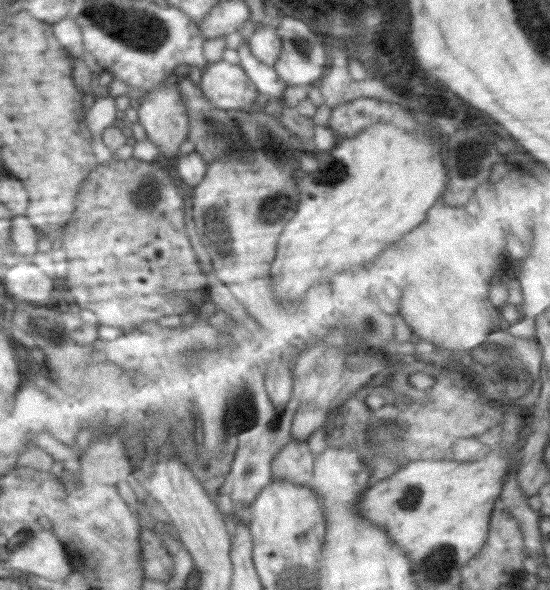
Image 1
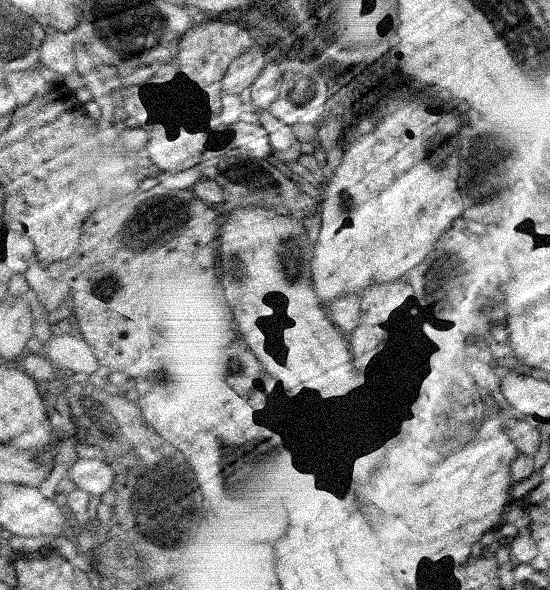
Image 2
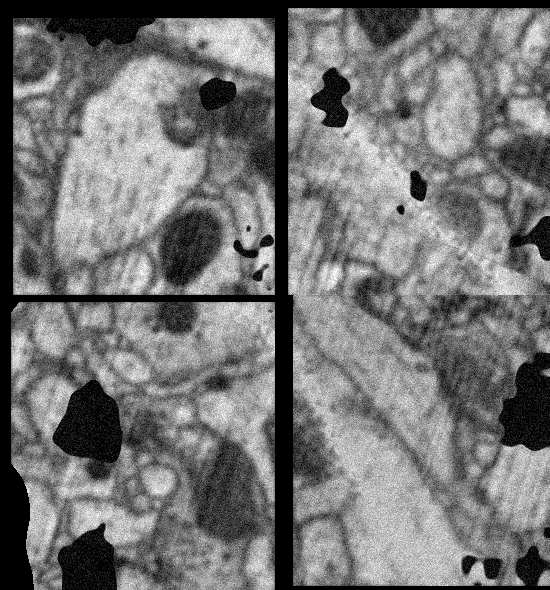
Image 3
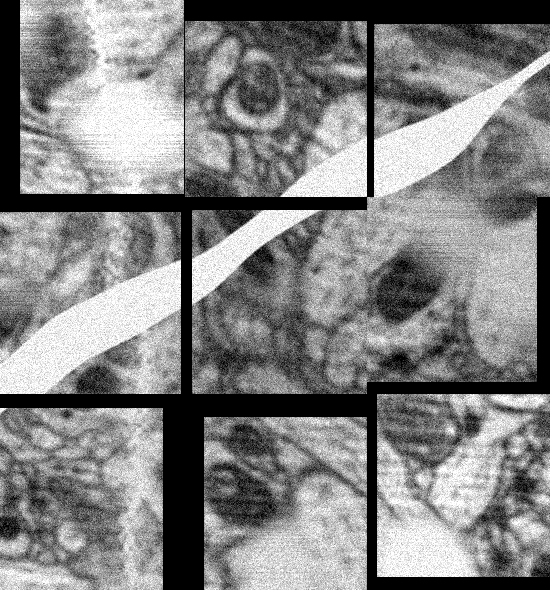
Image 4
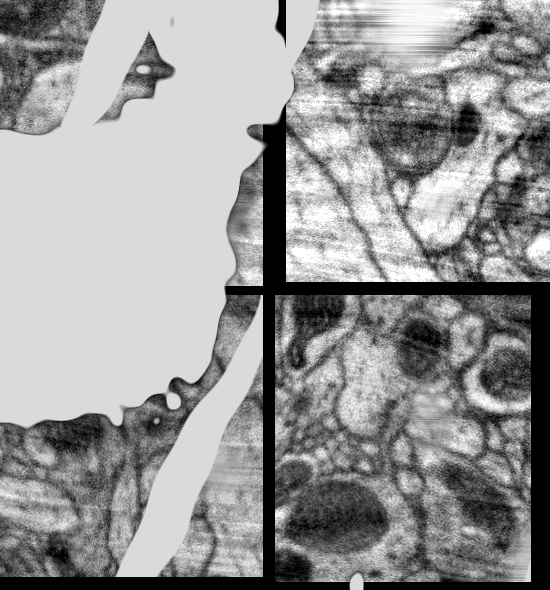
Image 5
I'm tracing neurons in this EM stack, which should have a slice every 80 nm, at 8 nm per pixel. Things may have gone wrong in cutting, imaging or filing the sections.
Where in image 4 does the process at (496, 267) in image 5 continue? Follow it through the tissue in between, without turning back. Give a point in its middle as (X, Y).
(528, 526)

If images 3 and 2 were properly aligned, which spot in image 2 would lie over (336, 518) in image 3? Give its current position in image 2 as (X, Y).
(267, 541)

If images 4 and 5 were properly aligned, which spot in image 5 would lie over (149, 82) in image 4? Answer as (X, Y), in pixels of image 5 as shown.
(380, 362)

